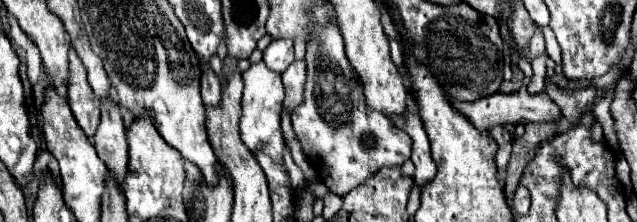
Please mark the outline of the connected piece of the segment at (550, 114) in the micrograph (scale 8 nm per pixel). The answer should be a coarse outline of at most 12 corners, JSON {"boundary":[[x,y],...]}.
{"boundary":[[519,92],[451,100],[479,132],[497,124],[559,120],[545,94]]}

